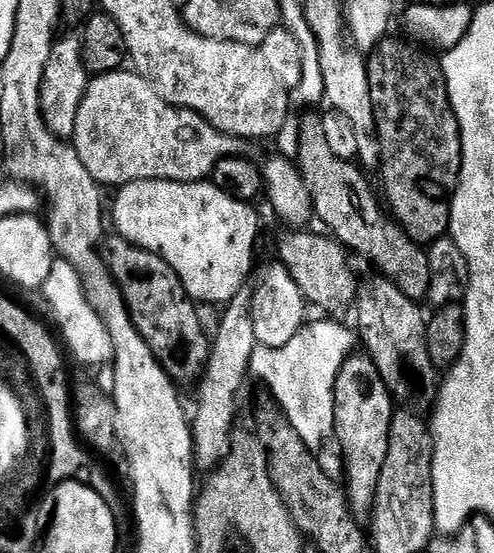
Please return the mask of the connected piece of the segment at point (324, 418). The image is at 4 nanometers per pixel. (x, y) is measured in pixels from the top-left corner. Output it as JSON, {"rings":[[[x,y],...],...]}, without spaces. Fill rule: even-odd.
{"rings":[[[317,320],[308,324],[300,327],[294,337],[279,349],[282,364],[270,370],[269,384],[273,387],[272,399],[293,423],[305,447],[317,450],[325,439],[330,439],[333,431],[333,383],[343,358],[354,351],[355,336],[350,329],[349,333],[333,320]]]}

